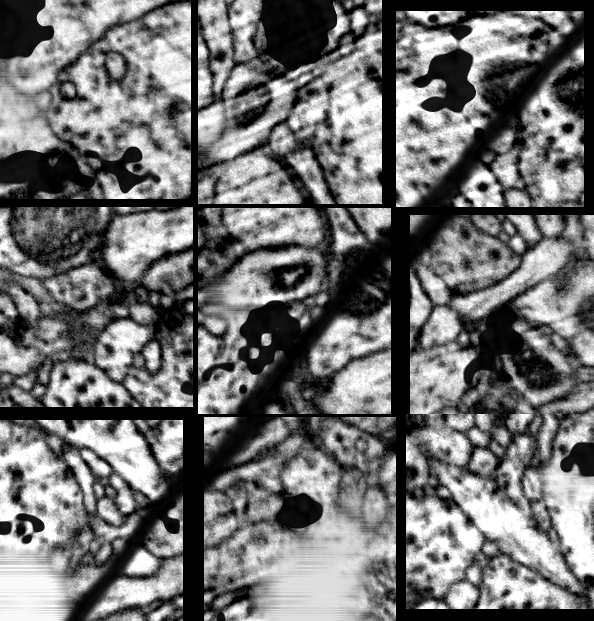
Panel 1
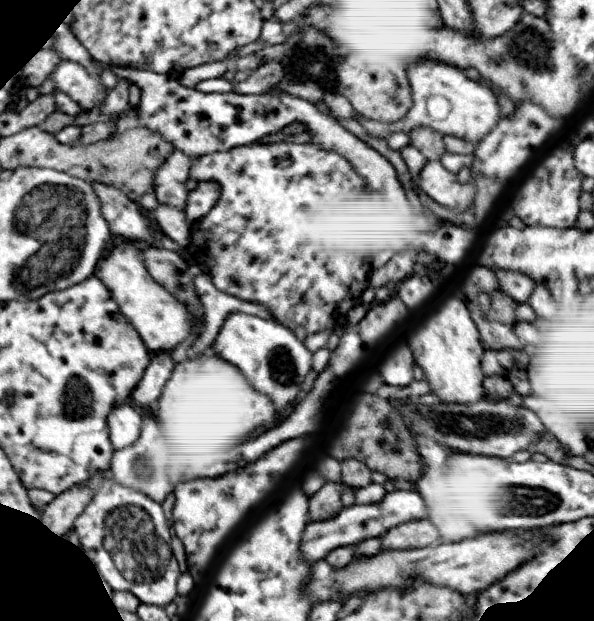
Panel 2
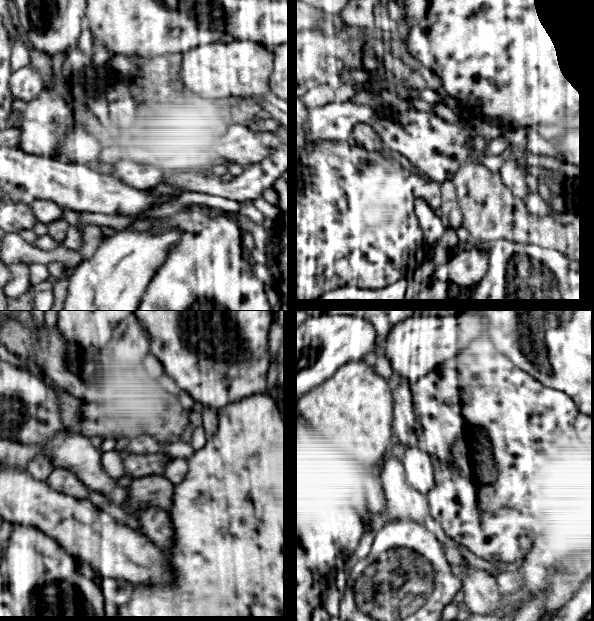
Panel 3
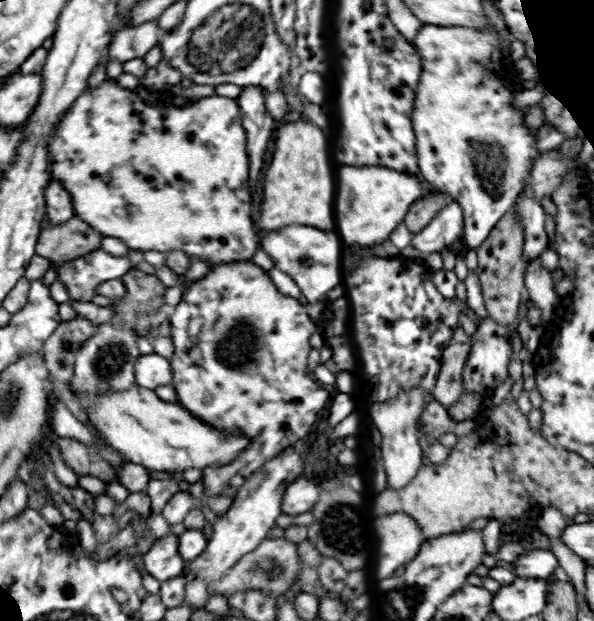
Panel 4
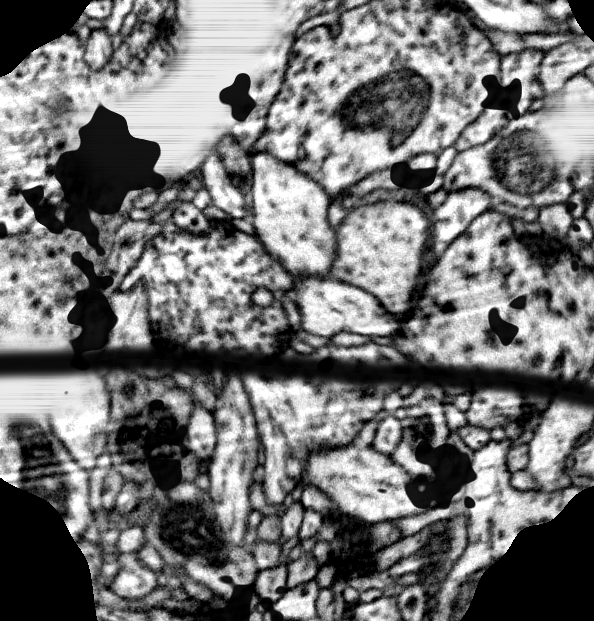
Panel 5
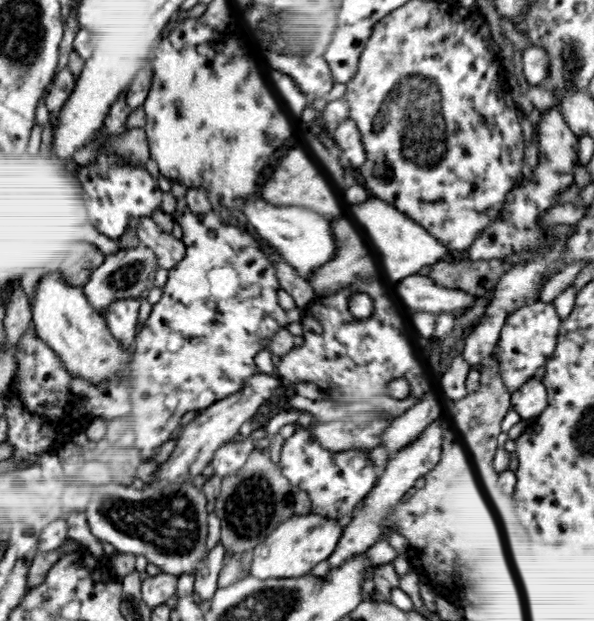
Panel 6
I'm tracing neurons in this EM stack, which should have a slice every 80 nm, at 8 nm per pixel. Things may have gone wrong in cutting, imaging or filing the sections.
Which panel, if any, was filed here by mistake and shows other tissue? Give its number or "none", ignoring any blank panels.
none

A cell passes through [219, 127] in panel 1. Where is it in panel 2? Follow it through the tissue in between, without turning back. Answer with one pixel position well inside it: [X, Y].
[124, 426]

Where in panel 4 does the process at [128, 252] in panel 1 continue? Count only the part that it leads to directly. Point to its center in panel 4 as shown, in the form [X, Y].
[364, 207]

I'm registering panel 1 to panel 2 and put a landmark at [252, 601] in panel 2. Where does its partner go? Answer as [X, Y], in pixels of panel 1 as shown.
[489, 108]

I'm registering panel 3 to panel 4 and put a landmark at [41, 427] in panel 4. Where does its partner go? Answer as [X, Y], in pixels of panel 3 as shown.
[12, 374]

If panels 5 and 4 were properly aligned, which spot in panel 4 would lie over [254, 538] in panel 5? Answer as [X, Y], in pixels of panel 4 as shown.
[207, 538]

